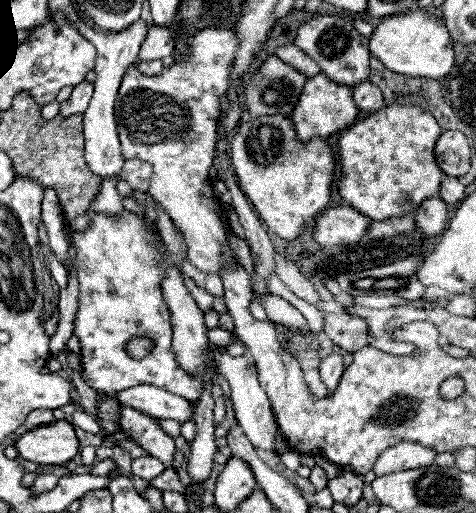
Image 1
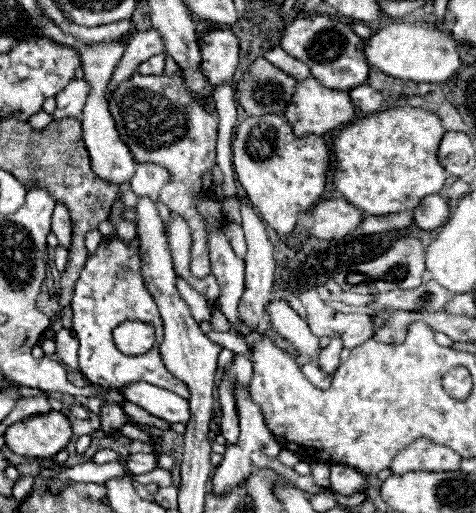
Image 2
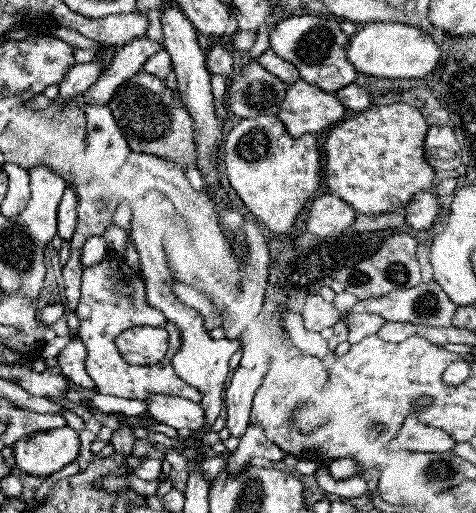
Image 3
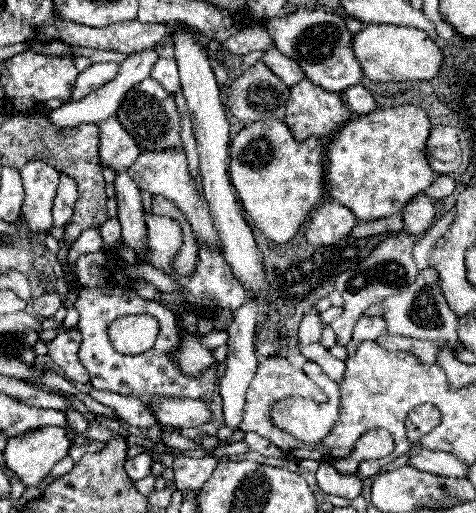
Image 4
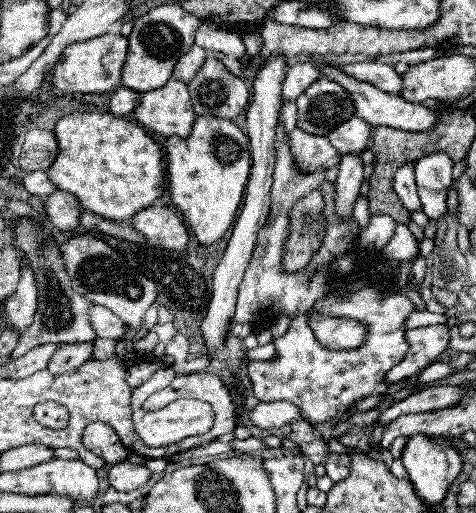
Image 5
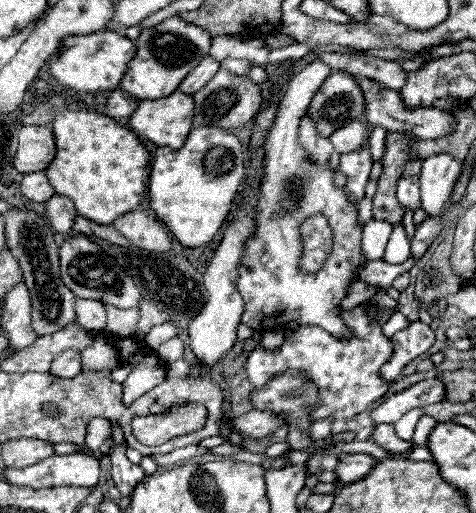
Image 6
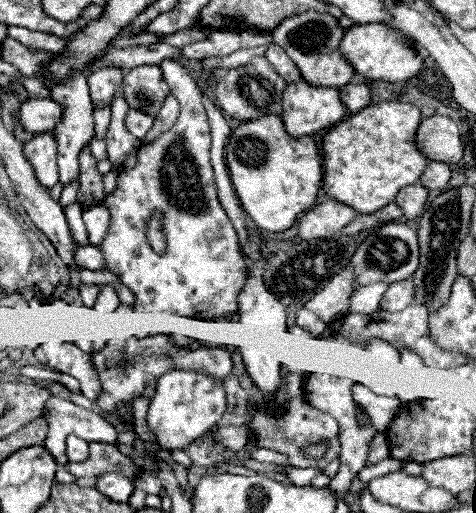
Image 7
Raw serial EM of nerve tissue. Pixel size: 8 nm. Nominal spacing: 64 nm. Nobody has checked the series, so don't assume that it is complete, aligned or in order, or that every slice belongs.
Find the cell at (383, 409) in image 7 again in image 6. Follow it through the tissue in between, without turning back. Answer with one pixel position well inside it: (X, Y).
(119, 374)

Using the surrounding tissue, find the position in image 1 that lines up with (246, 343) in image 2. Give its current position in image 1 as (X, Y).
(252, 343)

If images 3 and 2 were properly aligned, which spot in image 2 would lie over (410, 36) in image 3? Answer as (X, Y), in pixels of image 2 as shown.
(424, 44)

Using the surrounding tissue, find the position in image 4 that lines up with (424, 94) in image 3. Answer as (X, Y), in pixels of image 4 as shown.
(431, 94)

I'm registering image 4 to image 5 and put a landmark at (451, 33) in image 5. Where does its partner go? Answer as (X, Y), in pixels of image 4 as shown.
(32, 32)

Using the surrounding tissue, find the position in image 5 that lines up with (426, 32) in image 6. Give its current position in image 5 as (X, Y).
(420, 38)

